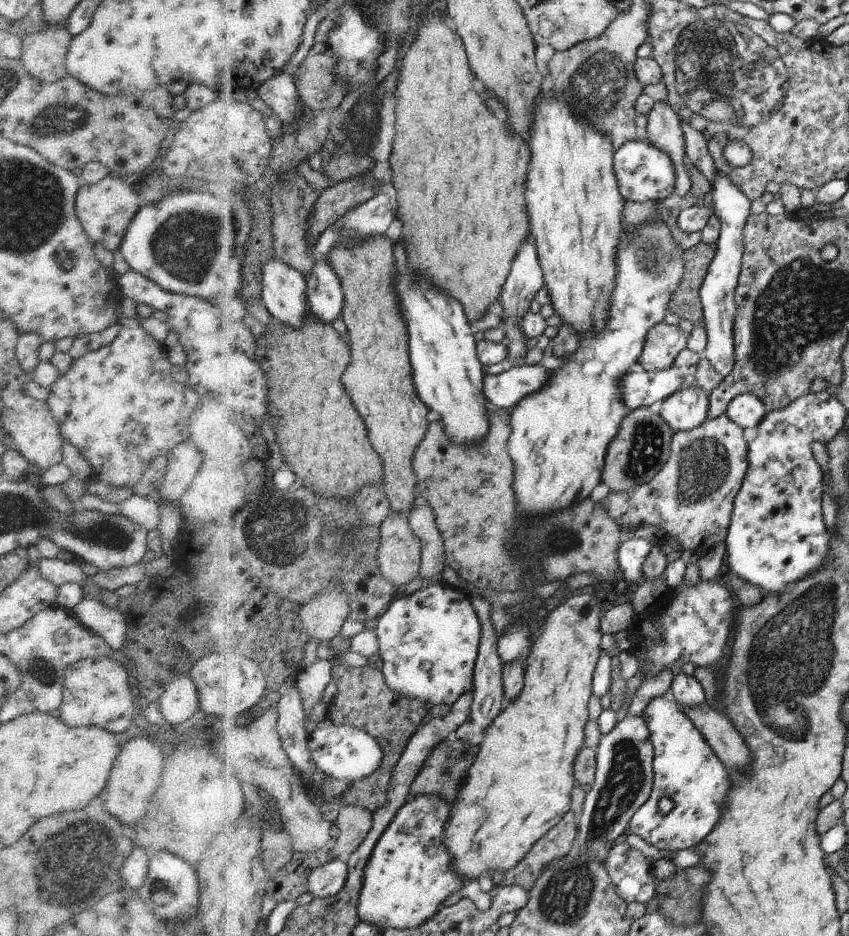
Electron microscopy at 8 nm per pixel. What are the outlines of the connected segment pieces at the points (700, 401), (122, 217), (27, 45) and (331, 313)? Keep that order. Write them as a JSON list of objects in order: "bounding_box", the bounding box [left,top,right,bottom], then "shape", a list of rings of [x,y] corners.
[{"bounding_box":[659,387,709,432],"shape":[[[699,387],[679,390],[664,400],[659,416],[674,432],[689,431],[707,421],[709,392]]]},{"bounding_box":[75,174,141,253],"shape":[[[109,174],[96,184],[82,185],[75,198],[75,211],[86,234],[95,244],[102,244],[113,253],[119,250],[129,222],[141,206],[139,196],[132,186],[113,174]]]},{"bounding_box":[21,26,73,83],"shape":[[[66,26],[62,27],[48,27],[42,28],[35,34],[28,34],[22,36],[22,56],[21,61],[26,72],[32,78],[43,83],[57,83],[63,78],[69,76],[66,70],[65,58],[73,36],[68,33]]]},{"bounding_box":[306,260,346,325],"shape":[[[328,260],[316,262],[314,272],[306,277],[309,280],[311,311],[326,324],[333,325],[338,318],[342,318],[346,309],[341,277]]]}]

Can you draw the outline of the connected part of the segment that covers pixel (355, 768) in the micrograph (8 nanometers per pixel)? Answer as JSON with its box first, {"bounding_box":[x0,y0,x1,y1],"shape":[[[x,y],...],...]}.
{"bounding_box":[310,718,384,782],"shape":[[[326,718],[322,724],[316,725],[316,730],[310,733],[310,745],[313,758],[319,768],[332,779],[354,782],[372,776],[379,772],[384,762],[384,750],[380,742],[370,736],[368,732],[354,728],[354,726],[336,726],[332,720]]]}

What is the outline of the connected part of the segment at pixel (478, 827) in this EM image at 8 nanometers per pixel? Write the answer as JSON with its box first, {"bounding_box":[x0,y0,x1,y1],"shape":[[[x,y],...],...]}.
{"bounding_box":[445,589,602,883],"shape":[[[589,589],[582,590],[581,594],[576,594],[576,596],[566,599],[561,605],[557,605],[552,612],[545,613],[546,618],[544,620],[546,623],[541,629],[537,629],[532,636],[534,641],[532,642],[532,650],[530,650],[528,662],[526,662],[528,666],[526,666],[524,690],[522,690],[520,698],[514,700],[514,704],[508,704],[508,708],[482,734],[484,736],[484,744],[480,744],[480,752],[476,756],[476,762],[470,768],[470,780],[466,780],[468,786],[462,790],[462,800],[458,802],[458,806],[453,808],[453,816],[445,833],[445,844],[454,858],[453,867],[460,874],[464,882],[470,883],[472,880],[478,880],[481,875],[490,876],[490,872],[508,871],[514,868],[520,860],[526,857],[532,846],[542,836],[545,836],[548,830],[554,828],[562,820],[566,812],[571,810],[570,790],[573,790],[576,785],[572,766],[574,766],[574,758],[580,752],[580,748],[585,747],[584,726],[588,722],[586,720],[588,718],[588,706],[586,704],[588,704],[592,695],[592,674],[594,674],[594,666],[596,666],[598,656],[600,656],[600,638],[602,638],[600,628],[598,628],[600,626],[600,606],[598,606],[598,600],[594,598],[594,595]]]}

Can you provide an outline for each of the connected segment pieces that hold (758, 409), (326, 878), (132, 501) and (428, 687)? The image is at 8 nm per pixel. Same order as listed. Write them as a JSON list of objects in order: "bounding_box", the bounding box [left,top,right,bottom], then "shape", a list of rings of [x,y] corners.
[{"bounding_box":[725,393,767,428],"shape":[[[743,393],[730,402],[725,414],[741,428],[749,428],[758,426],[765,419],[767,409],[760,397]]]},{"bounding_box":[308,859,350,898],"shape":[[[340,859],[320,866],[308,880],[308,890],[315,898],[328,898],[340,894],[349,880],[350,867]]]},{"bounding_box":[120,495,161,531],"shape":[[[134,495],[120,504],[120,514],[135,520],[140,526],[151,531],[158,528],[161,521],[161,503],[155,497]]]},{"bounding_box":[373,581,482,706],"shape":[[[441,581],[437,585],[425,584],[424,587],[409,596],[403,596],[401,594],[390,606],[390,609],[378,619],[373,627],[376,628],[381,643],[380,654],[384,663],[382,672],[385,674],[388,686],[390,686],[390,688],[400,696],[405,695],[406,697],[411,697],[412,699],[421,699],[431,706],[438,704],[454,706],[458,703],[460,698],[463,698],[473,689],[473,672],[476,670],[477,653],[480,651],[482,624],[480,622],[480,618],[477,616],[476,610],[473,608],[469,593],[465,592],[462,588],[459,589]]]}]

